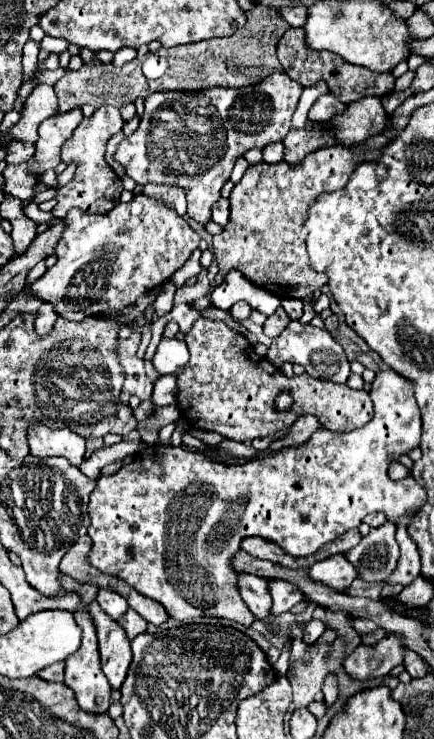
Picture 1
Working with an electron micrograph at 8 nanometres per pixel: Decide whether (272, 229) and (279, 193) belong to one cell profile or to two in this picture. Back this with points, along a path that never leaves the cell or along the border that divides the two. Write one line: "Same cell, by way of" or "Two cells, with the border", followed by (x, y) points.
Same cell, by way of (275, 211)

